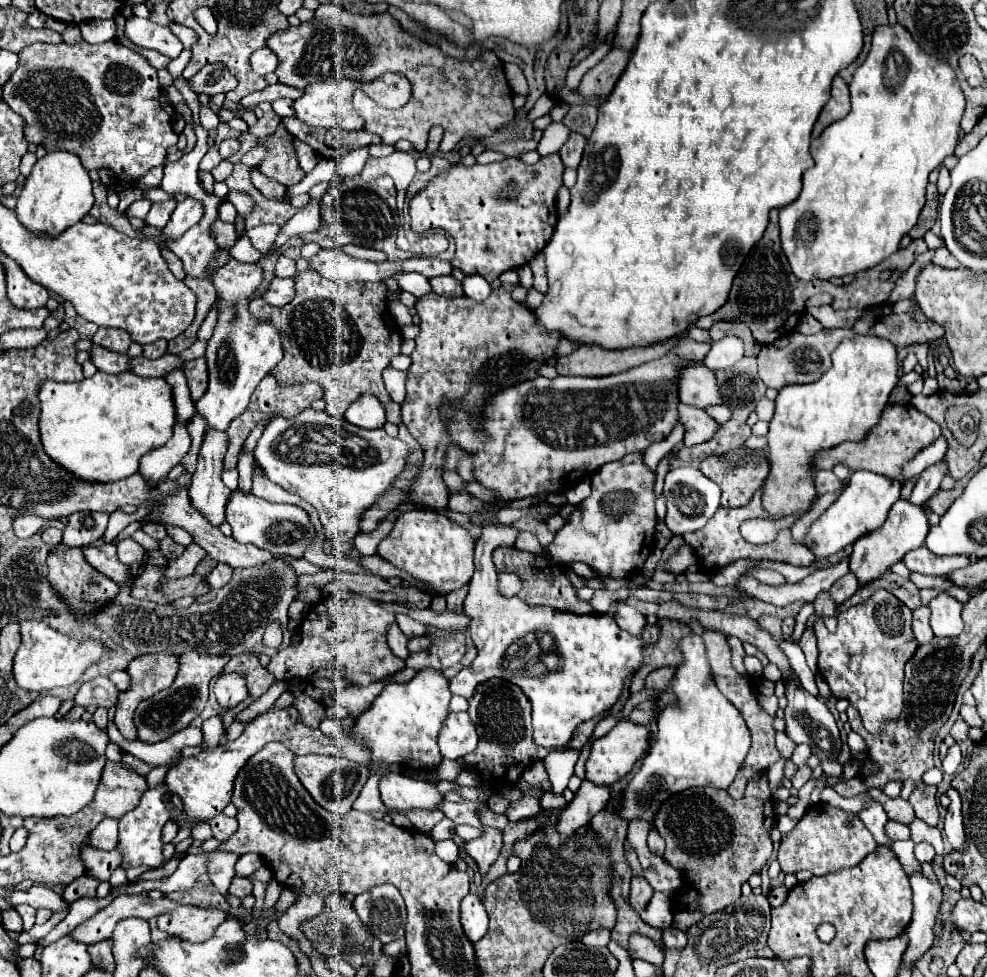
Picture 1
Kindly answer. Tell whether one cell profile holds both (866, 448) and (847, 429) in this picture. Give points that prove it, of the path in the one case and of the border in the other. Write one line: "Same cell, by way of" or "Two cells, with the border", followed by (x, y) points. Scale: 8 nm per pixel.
Two cells, with the border (813, 472), (812, 462), (820, 450), (830, 449), (847, 441), (859, 442), (861, 439), (864, 439), (867, 431), (879, 423), (883, 409), (888, 404)

